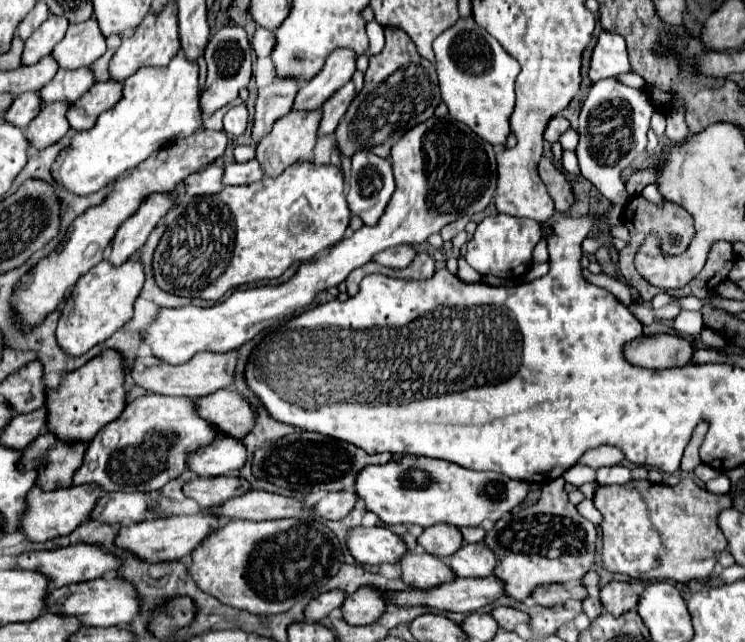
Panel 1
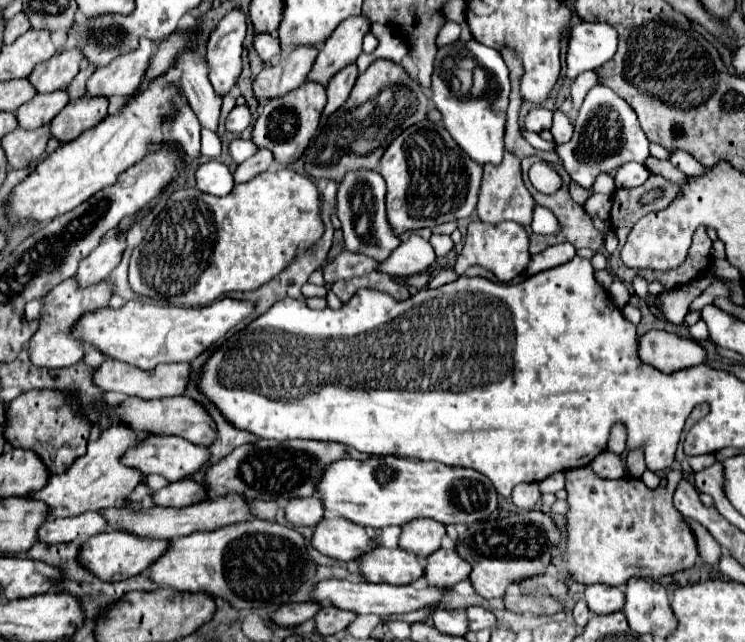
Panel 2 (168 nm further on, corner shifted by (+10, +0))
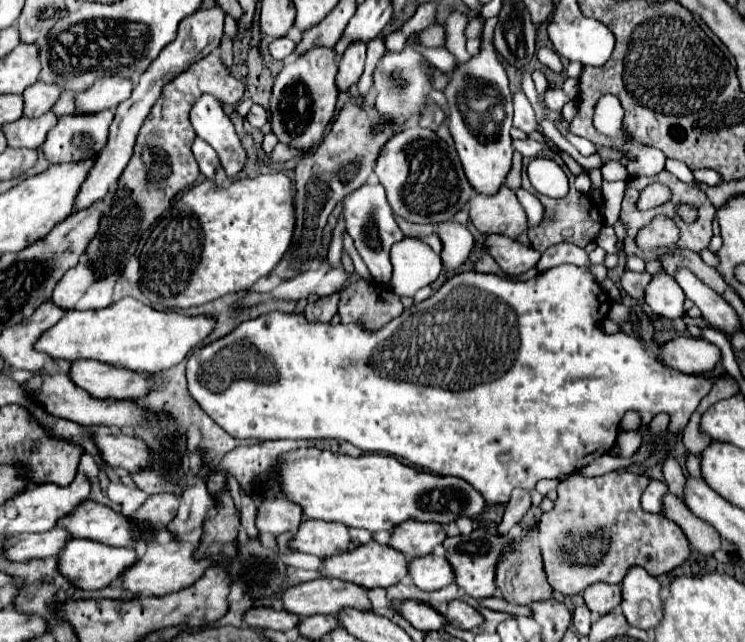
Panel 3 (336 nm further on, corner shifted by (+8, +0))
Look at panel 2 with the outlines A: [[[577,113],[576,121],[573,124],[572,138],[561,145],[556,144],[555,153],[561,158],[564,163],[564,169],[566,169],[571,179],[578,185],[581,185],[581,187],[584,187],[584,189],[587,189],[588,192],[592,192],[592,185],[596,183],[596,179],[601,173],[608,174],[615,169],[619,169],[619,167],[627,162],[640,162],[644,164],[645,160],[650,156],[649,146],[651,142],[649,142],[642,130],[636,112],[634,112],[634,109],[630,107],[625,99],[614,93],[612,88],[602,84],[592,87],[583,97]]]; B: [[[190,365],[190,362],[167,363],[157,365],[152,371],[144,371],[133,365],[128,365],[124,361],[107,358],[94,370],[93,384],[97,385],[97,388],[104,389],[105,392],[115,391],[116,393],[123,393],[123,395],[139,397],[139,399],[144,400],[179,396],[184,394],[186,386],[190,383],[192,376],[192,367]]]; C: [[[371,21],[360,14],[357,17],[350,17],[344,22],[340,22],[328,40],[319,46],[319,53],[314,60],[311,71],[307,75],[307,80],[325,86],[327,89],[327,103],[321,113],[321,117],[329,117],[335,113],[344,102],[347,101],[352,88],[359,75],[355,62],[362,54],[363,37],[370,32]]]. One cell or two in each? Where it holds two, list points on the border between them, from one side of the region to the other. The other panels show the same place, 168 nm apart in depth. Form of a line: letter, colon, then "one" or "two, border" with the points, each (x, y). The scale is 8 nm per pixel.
A: one
B: one
C: two, border (354, 64), (345, 65), (327, 83), (327, 86)

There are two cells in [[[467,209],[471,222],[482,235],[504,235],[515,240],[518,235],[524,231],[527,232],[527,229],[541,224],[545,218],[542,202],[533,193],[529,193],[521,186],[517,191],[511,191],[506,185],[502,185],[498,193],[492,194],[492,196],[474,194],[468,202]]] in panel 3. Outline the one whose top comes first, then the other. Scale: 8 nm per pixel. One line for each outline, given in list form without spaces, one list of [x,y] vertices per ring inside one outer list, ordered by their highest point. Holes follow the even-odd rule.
[[[506,185],[492,196],[474,194],[467,209],[474,227],[485,236],[504,235],[516,240],[518,235],[529,229],[528,216],[515,191]]]
[[[521,186],[515,191],[515,194],[524,212],[528,216],[529,228],[541,224],[545,218],[545,209],[544,206],[542,206],[542,202],[538,200],[538,197],[535,197],[533,193],[529,193],[529,191],[526,191],[526,189]]]

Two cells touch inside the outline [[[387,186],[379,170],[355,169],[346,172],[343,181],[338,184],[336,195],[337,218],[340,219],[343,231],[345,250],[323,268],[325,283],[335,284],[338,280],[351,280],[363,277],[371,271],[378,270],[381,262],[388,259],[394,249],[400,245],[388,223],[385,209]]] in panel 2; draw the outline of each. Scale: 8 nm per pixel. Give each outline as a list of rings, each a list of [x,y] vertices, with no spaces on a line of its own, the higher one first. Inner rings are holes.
[[[360,168],[344,174],[343,181],[338,184],[336,208],[337,218],[342,223],[341,230],[344,235],[345,250],[361,253],[372,257],[373,260],[383,262],[400,245],[400,239],[395,237],[395,233],[388,223],[385,209],[386,192],[386,182],[380,176],[378,169]]]
[[[343,250],[334,260],[326,263],[323,268],[325,283],[335,284],[338,280],[351,280],[354,277],[363,277],[371,271],[378,270],[381,261],[361,253],[352,253]]]

